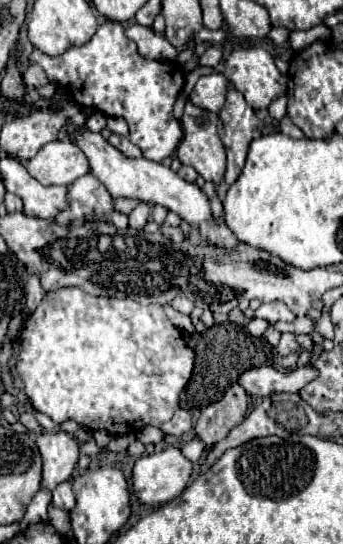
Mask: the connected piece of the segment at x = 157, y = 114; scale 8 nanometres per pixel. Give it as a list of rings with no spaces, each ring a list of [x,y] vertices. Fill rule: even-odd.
[[[105,21],[85,47],[71,47],[59,57],[49,57],[35,49],[29,59],[39,63],[55,85],[71,89],[79,105],[93,107],[107,117],[123,117],[131,131],[129,139],[143,151],[143,157],[163,161],[171,157],[181,141],[183,131],[173,117],[173,105],[185,85],[183,69],[137,55],[137,47],[125,37],[121,23]]]

